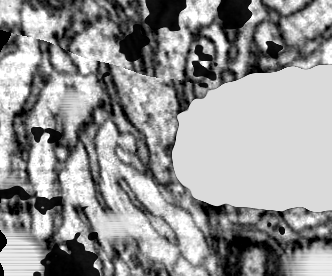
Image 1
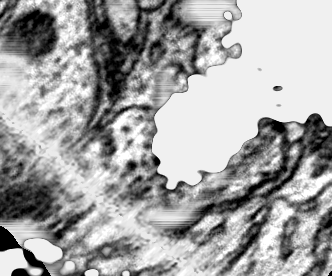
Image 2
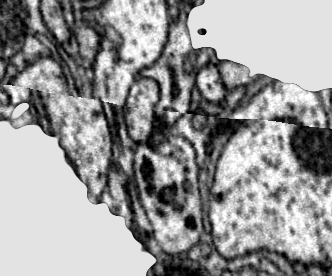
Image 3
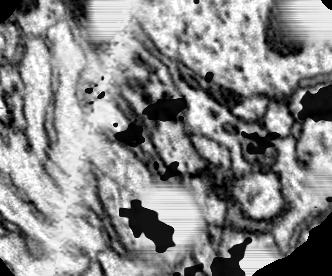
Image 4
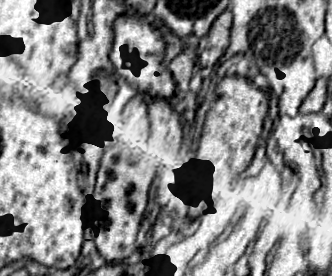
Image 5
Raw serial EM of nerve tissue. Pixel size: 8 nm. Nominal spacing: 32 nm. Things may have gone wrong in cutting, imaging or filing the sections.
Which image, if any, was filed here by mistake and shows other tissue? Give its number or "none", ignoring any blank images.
none

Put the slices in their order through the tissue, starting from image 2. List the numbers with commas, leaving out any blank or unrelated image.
2, 3, 1, 5, 4

